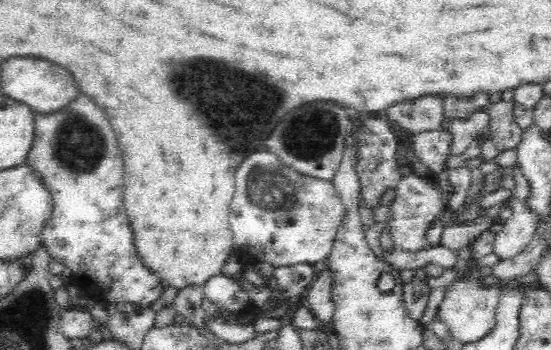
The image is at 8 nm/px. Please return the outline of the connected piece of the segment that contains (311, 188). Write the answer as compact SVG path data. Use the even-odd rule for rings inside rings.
M266 149L263 151L267 153L253 153L244 158L234 173L228 223L235 250L243 249L247 255L253 255L257 263L267 262L274 268L281 265L311 265L328 259L343 215L343 203L332 180L297 172L283 164L275 153Z

